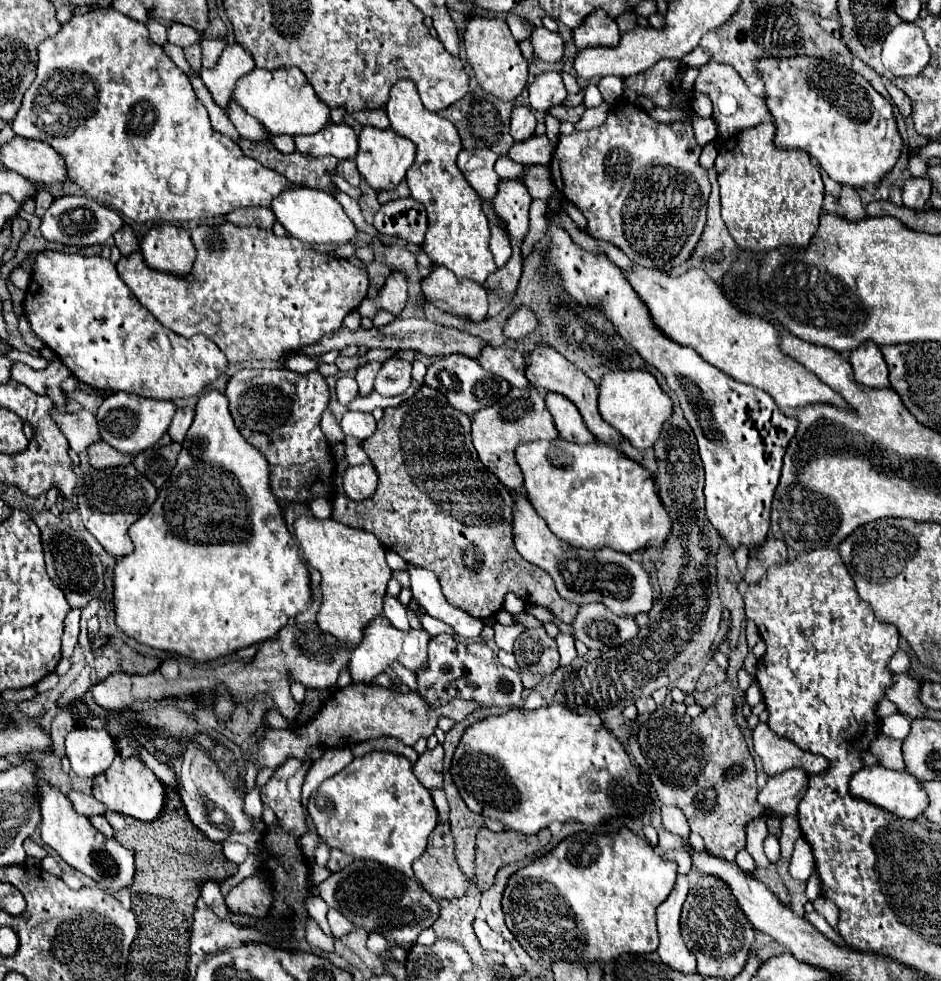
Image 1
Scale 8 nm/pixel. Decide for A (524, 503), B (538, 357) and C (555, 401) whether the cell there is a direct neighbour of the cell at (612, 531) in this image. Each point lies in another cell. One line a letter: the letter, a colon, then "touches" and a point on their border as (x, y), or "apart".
A: touches (565, 540)
B: touches (606, 443)
C: touches (576, 442)

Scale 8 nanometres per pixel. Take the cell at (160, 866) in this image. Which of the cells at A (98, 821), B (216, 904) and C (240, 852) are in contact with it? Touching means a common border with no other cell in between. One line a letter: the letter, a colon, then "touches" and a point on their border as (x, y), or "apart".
A: touches (109, 824)
B: touches (214, 880)
C: touches (226, 856)

